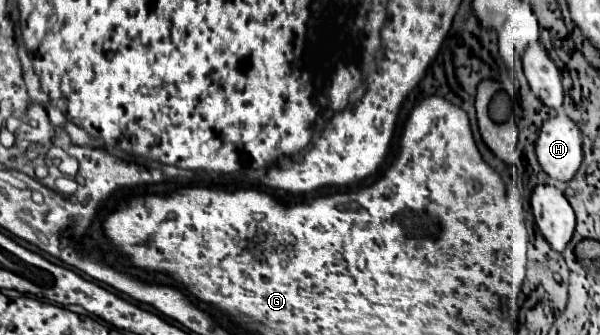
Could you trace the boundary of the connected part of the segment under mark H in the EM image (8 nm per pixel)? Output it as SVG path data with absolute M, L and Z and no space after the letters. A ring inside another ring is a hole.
M562 111L542 125L536 141L536 157L542 171L552 179L574 179L582 163L582 133Z

